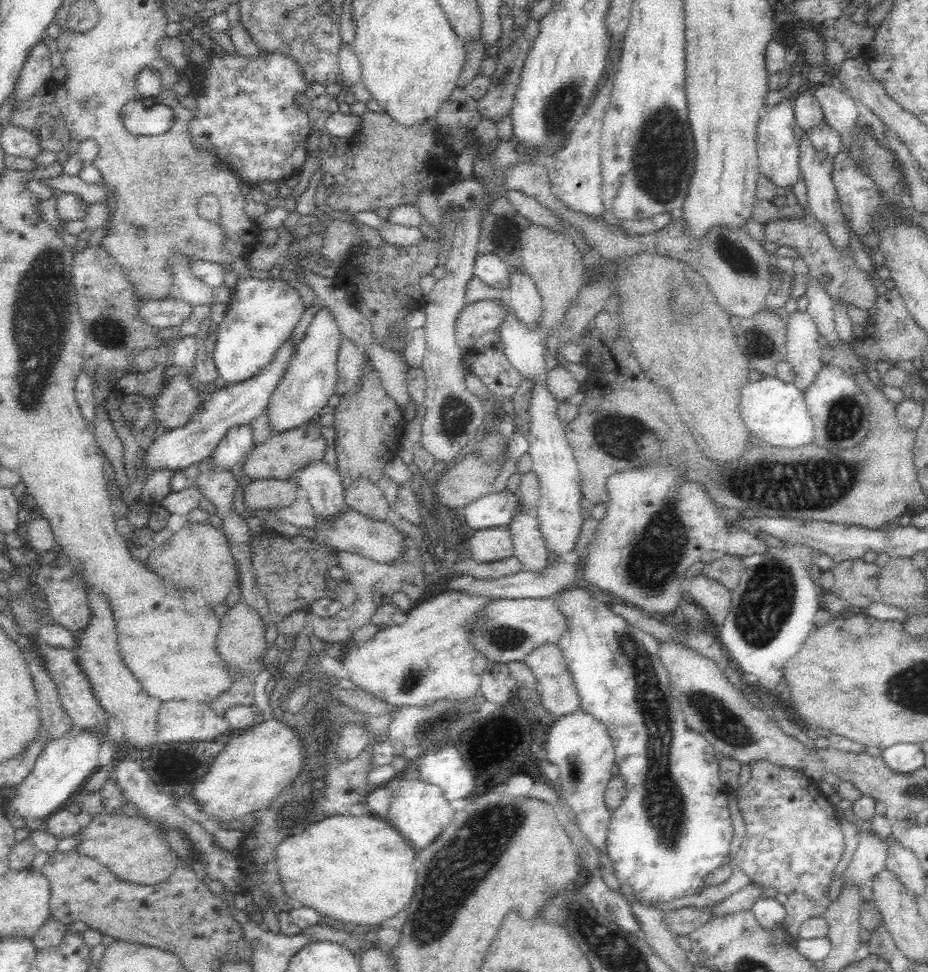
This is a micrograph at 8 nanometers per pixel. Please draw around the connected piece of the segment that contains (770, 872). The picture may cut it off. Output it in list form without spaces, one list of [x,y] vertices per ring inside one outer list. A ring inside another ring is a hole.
[[[768,759],[753,761],[750,766],[752,779],[742,788],[739,801],[747,832],[734,853],[734,865],[743,870],[751,882],[759,882],[766,889],[773,887],[788,896],[785,903],[787,915],[782,926],[789,935],[797,938],[804,921],[823,916],[832,904],[831,900],[825,898],[824,892],[826,887],[830,887],[832,872],[846,848],[836,816],[836,800],[822,793],[819,781],[814,781],[794,767],[778,765]]]

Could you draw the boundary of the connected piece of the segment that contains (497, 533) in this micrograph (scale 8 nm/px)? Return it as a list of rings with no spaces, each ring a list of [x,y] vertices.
[[[506,527],[476,531],[470,539],[472,558],[480,564],[490,564],[515,555],[511,532]]]

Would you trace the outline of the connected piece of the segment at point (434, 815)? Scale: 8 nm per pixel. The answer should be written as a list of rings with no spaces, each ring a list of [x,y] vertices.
[[[405,770],[395,783],[389,783],[372,790],[366,798],[366,806],[372,815],[386,818],[394,828],[418,848],[428,846],[442,830],[452,821],[452,808],[446,802],[446,796],[440,787],[426,781],[420,770],[412,778],[406,778]]]

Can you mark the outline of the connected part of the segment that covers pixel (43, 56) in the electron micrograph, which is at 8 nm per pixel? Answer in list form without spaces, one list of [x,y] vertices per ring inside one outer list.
[[[44,41],[32,49],[26,64],[24,64],[24,70],[22,70],[17,81],[17,89],[14,90],[16,103],[18,99],[30,96],[36,88],[44,86],[51,79],[53,67],[50,56],[50,49]]]

